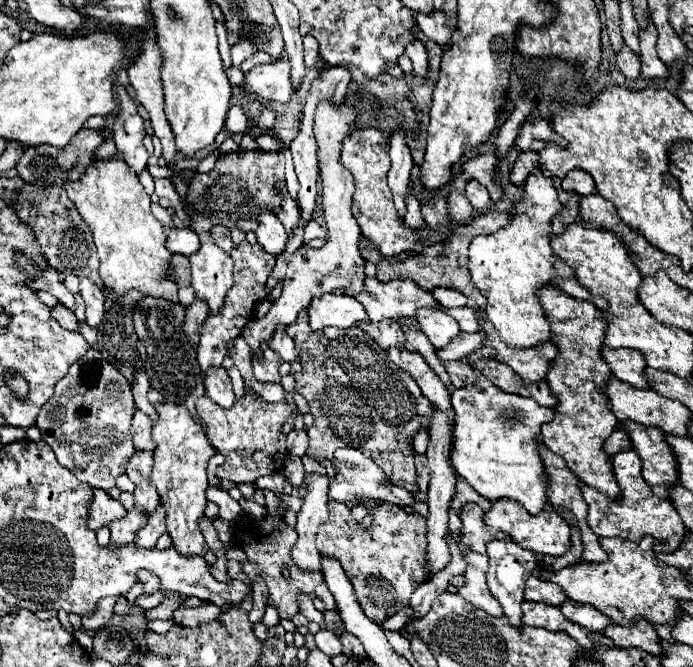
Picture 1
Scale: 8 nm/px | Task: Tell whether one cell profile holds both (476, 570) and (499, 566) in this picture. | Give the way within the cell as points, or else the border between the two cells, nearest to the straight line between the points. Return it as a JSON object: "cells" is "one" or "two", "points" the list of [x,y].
{"cells":"two","points":[[486,555],[489,560],[488,569],[486,570],[488,588],[492,596],[500,603],[504,616]]}

